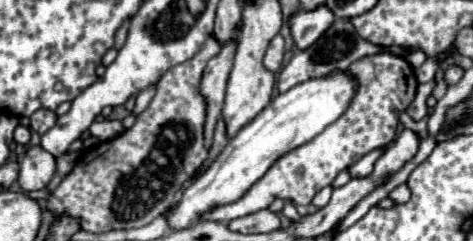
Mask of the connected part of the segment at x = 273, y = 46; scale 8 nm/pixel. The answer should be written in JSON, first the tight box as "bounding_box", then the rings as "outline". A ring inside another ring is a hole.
{"bounding_box":[264,34,284,72],"outline":[[[278,34],[272,38],[272,42],[264,54],[264,66],[272,72],[278,72],[282,66],[282,58],[284,58],[284,38]]]}

